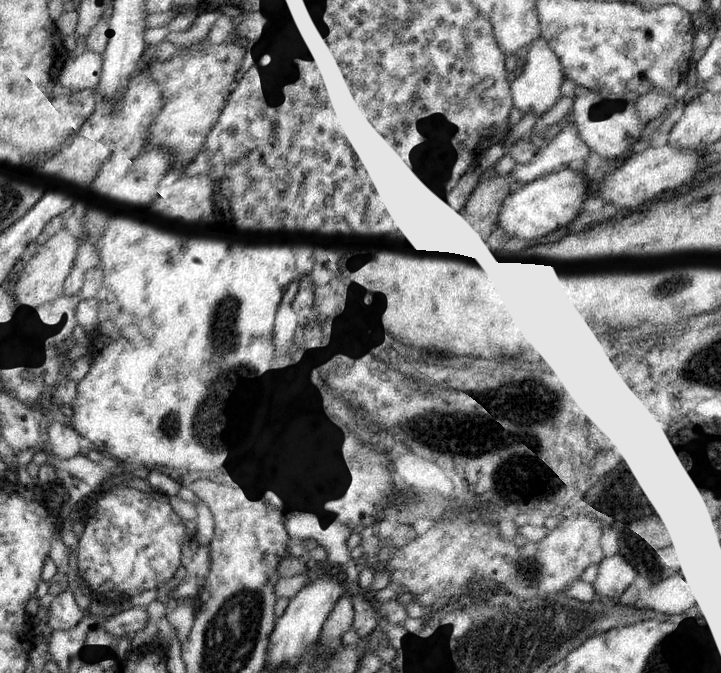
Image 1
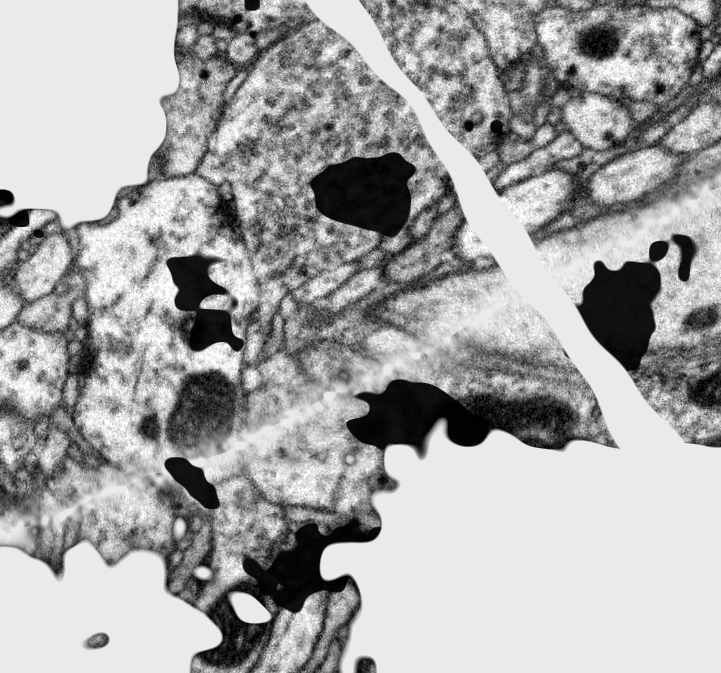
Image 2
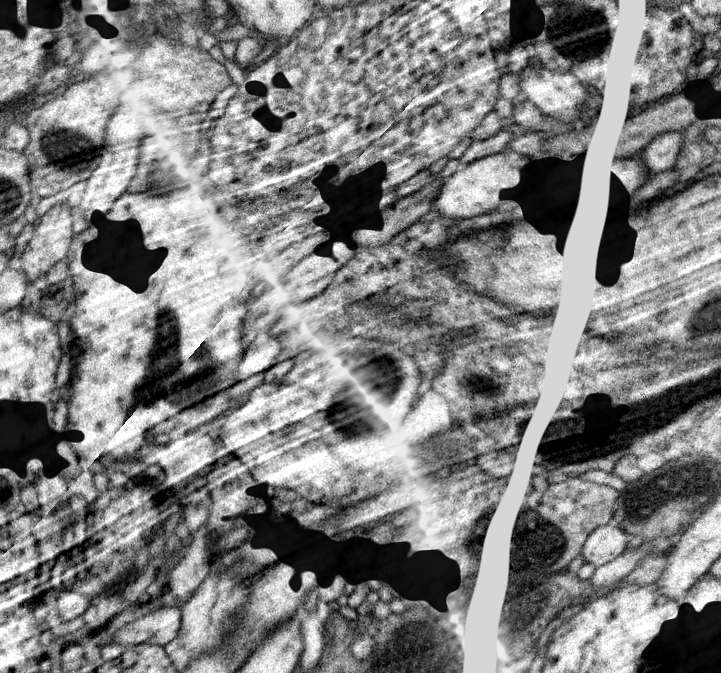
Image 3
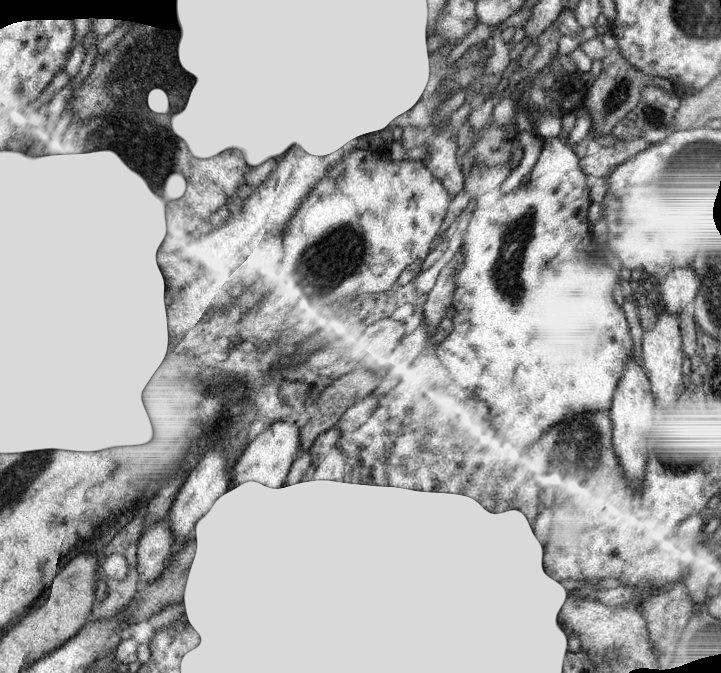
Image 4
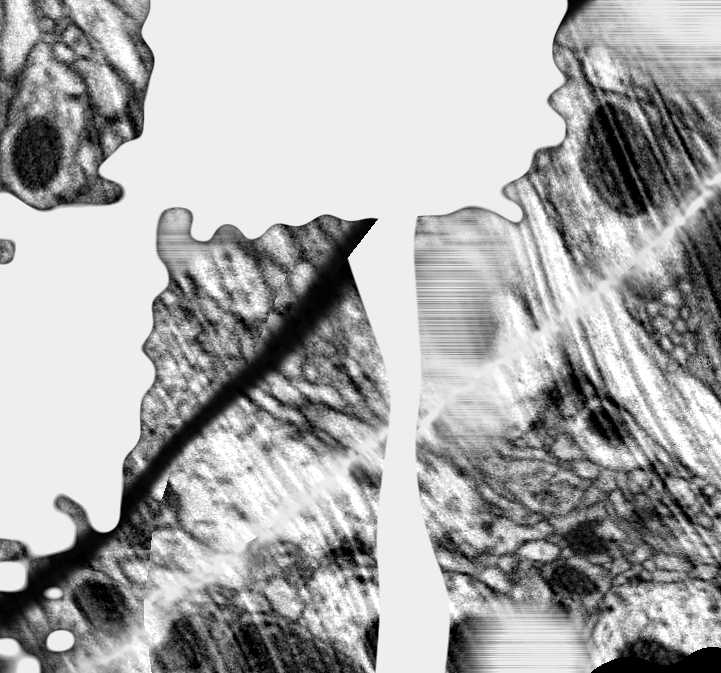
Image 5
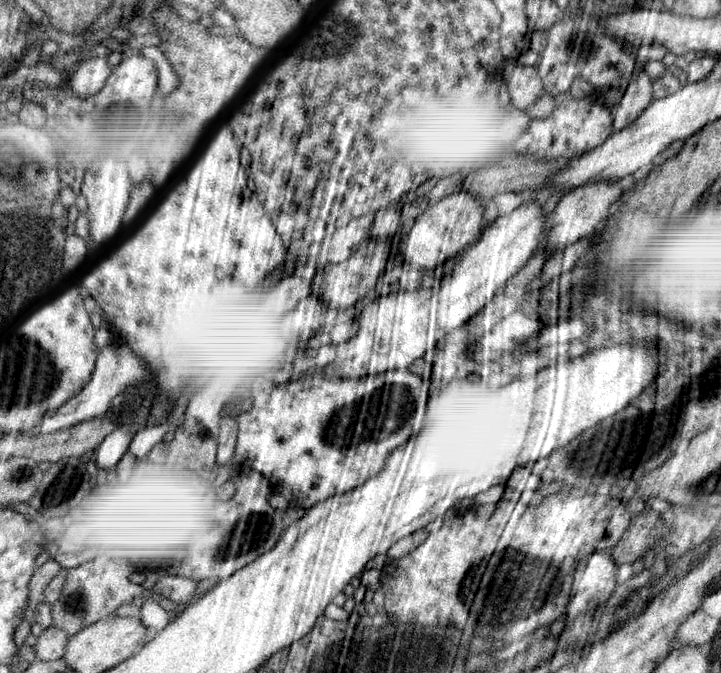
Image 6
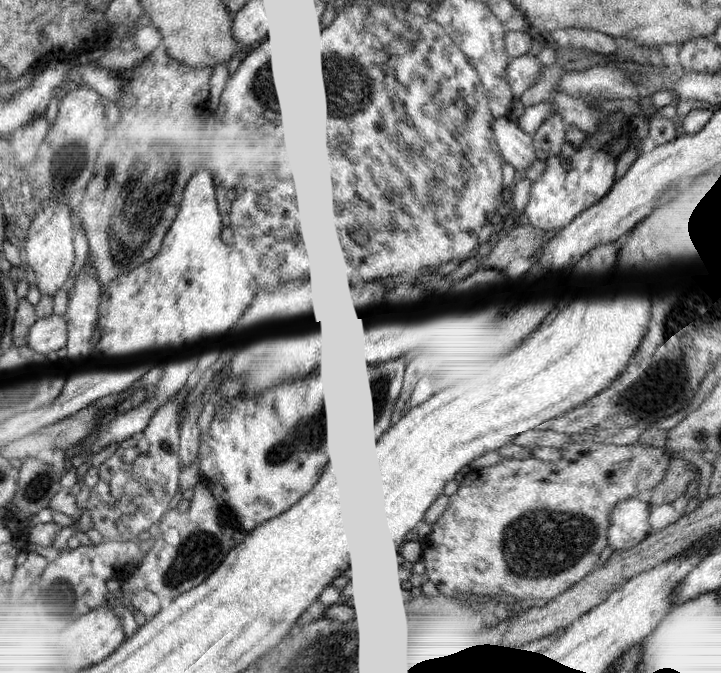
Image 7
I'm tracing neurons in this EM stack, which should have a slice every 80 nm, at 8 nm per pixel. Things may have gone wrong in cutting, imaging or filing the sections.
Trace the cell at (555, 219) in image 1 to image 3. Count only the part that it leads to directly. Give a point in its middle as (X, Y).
(469, 192)

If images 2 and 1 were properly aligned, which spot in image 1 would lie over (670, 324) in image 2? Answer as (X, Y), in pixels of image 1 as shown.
(653, 286)

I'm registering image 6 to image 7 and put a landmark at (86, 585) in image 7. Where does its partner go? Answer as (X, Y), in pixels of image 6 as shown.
(108, 587)

